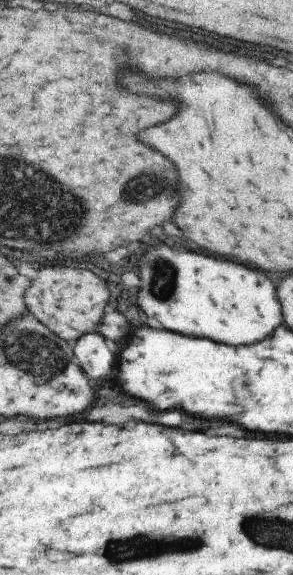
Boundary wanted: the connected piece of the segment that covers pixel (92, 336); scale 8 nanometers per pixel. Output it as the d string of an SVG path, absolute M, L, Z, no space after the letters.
M87 333L71 343L76 363L87 379L103 379L115 369L117 351L111 351L97 333Z

